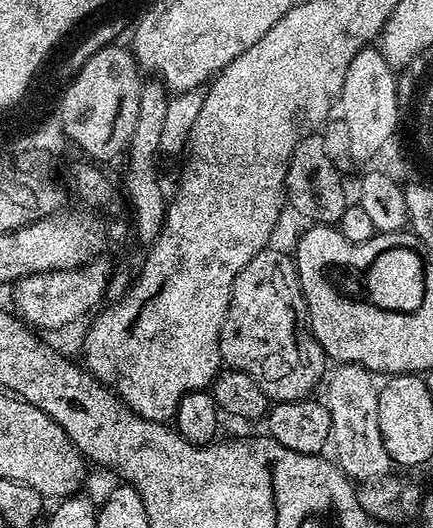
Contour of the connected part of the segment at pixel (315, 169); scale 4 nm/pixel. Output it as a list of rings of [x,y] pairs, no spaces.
[[[320,135],[305,137],[292,151],[286,165],[286,201],[299,213],[300,217],[310,223],[337,226],[340,215],[344,215],[348,204],[346,189],[342,186],[339,166],[328,159],[324,151],[324,139]]]

